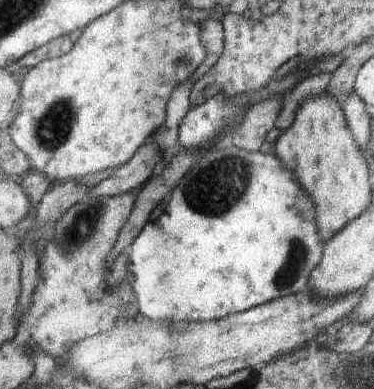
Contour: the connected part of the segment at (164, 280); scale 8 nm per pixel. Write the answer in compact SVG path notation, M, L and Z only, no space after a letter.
M231 143L222 145L222 147L214 147L206 152L197 163L194 163L186 175L179 180L170 197L170 201L166 204L165 211L160 215L158 221L148 221L140 231L140 235L134 239L134 243L128 249L128 263L126 271L126 279L124 286L132 289L136 303L138 306L139 316L143 319L153 321L198 321L206 322L218 320L222 317L234 313L241 313L264 305L274 299L282 298L292 294L297 294L306 290L309 277L314 268L319 264L322 252L323 242L318 237L316 227L316 213L314 211L314 203L310 199L310 195L300 187L300 183L296 181L294 173L290 173L276 154L264 154L261 151L250 153L248 151L234 147Z

